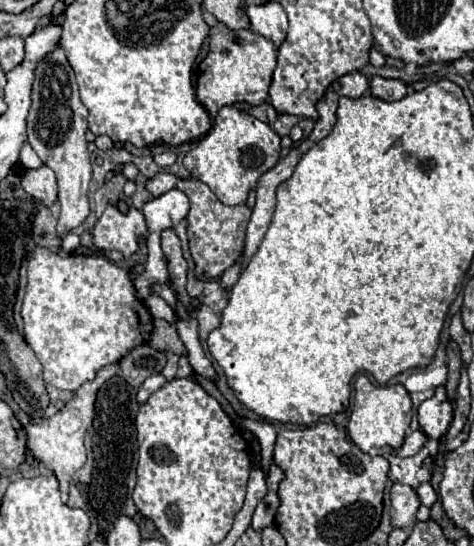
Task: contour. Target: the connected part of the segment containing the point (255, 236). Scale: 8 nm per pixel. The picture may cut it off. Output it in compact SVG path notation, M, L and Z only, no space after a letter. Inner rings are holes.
M327 96L317 104L317 112L319 112L319 122L315 124L311 136L309 136L305 142L301 142L297 148L293 148L275 168L271 168L269 172L265 172L265 174L259 178L259 182L257 182L257 204L255 204L255 208L253 208L253 216L251 216L249 226L247 226L247 236L245 236L245 260L243 260L243 266L247 266L247 258L251 258L251 254L255 254L255 250L259 250L259 242L263 242L263 234L267 232L267 226L269 226L269 222L271 222L271 214L275 212L277 186L279 186L281 182L285 182L285 180L293 174L293 170L295 170L299 158L301 158L315 142L319 142L321 138L325 138L325 136L331 132L331 128L335 126L335 124L333 124L333 122L335 122L335 110L333 110L333 104L327 106ZM323 116L333 116L333 120L325 120ZM327 122L329 122L329 124L327 124Z

